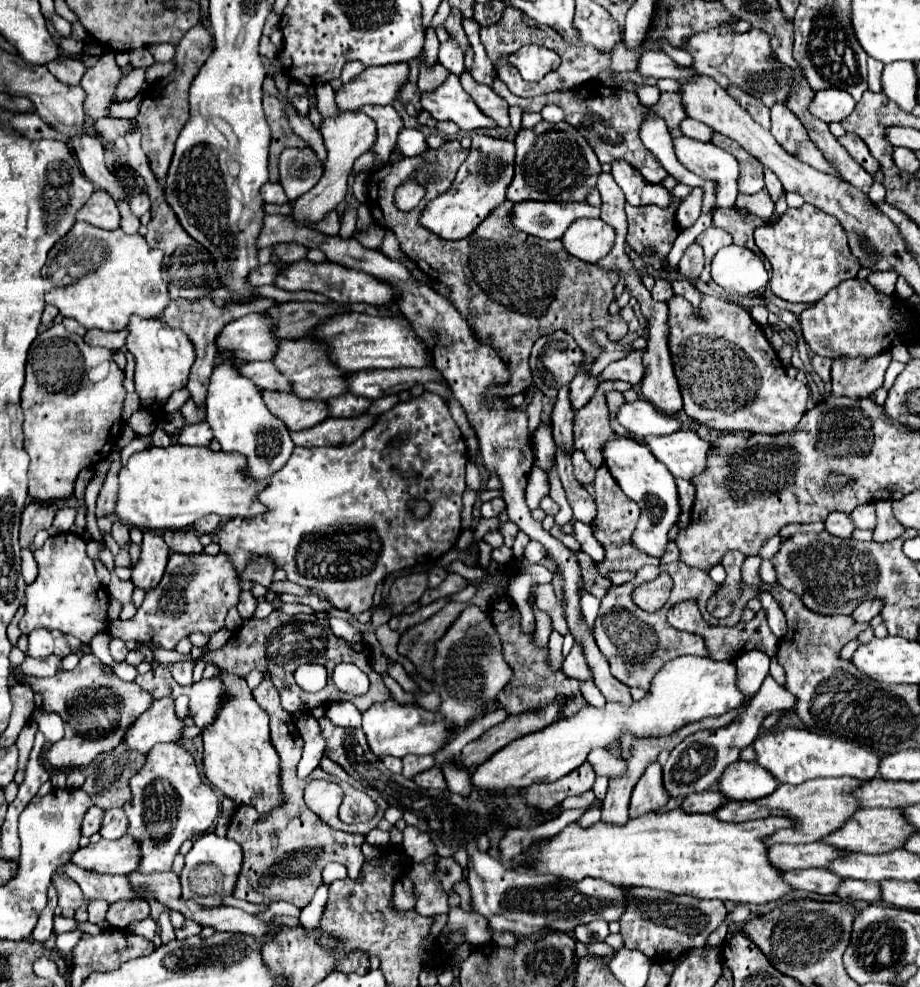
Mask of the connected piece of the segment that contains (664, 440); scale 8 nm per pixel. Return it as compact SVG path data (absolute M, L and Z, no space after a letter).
M678 430L666 436L646 436L644 442L674 478L690 480L706 468L710 442L698 438L692 430Z

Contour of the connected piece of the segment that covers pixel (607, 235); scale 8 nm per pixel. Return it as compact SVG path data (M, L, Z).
M580 218L562 236L564 248L582 262L598 262L614 246L614 228L604 220Z

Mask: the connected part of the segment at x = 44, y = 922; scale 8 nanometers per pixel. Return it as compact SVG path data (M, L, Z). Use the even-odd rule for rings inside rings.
M50 886L48 888L48 906L46 906L46 910L40 914L40 920L38 920L38 924L36 924L36 928L34 928L34 932L32 932L32 940L36 940L36 942L46 942L48 938L50 938L50 934L52 934L52 920L54 920L54 910L56 910L56 906L58 906L58 894L56 894L56 890Z

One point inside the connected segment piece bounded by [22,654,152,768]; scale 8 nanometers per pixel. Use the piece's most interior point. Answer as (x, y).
(97, 709)

